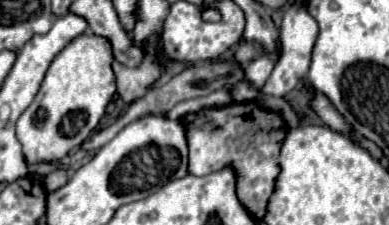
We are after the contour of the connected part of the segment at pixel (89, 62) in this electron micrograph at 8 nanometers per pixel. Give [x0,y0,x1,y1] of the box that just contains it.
[17,32,117,164]

